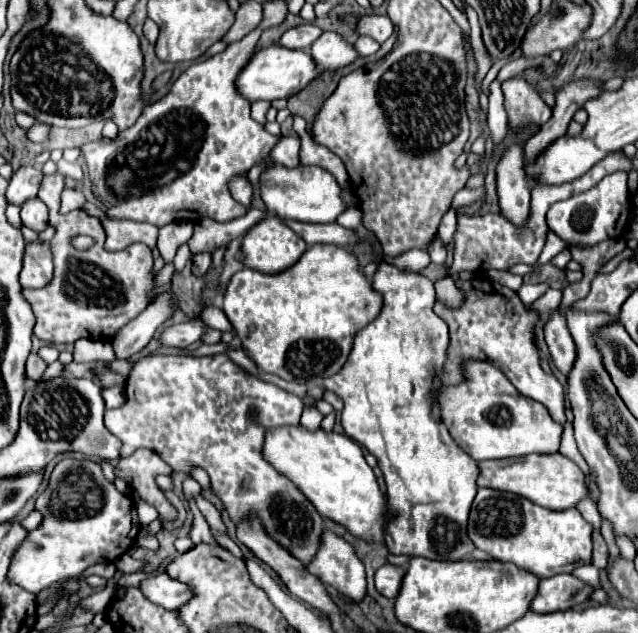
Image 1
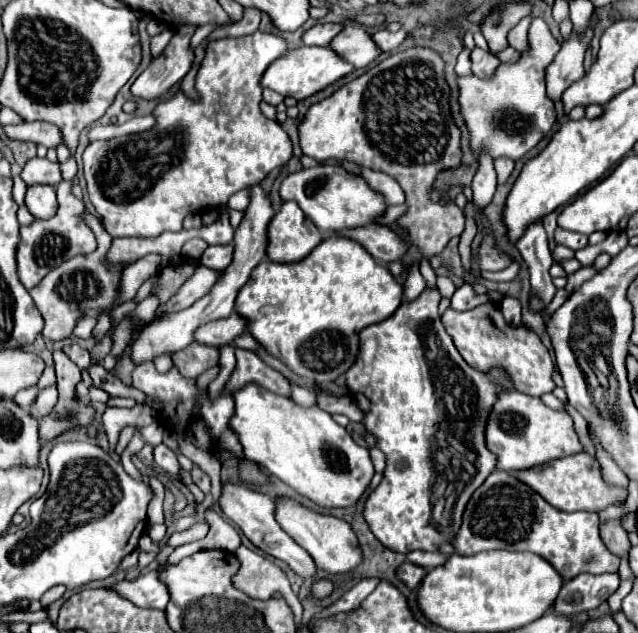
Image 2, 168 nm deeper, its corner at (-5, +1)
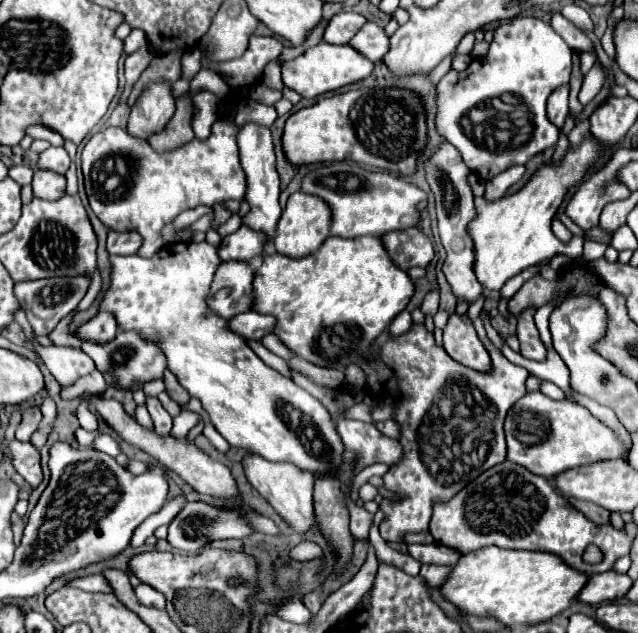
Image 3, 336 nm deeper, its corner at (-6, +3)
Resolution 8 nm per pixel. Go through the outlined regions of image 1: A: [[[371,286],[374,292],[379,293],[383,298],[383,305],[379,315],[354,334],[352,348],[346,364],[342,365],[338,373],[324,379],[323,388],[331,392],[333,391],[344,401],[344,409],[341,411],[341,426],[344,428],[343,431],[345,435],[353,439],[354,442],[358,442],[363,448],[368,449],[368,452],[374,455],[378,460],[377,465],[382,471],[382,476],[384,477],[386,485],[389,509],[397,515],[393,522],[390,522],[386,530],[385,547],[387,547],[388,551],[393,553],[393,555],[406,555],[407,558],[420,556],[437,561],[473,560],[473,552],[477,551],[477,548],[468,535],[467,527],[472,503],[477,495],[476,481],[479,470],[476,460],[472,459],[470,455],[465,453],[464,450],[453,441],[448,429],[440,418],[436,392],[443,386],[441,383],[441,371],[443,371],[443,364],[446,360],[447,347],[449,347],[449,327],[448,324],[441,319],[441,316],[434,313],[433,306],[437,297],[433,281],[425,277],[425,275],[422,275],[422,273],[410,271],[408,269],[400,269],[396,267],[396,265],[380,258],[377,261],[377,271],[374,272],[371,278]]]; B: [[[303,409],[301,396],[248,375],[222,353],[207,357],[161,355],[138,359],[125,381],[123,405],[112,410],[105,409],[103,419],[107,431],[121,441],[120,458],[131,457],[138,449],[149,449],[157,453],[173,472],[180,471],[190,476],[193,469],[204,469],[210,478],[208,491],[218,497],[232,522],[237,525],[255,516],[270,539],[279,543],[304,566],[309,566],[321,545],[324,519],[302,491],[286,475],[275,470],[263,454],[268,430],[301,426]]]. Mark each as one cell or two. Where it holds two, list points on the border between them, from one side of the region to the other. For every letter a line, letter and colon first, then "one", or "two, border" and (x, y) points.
A: one
B: one

